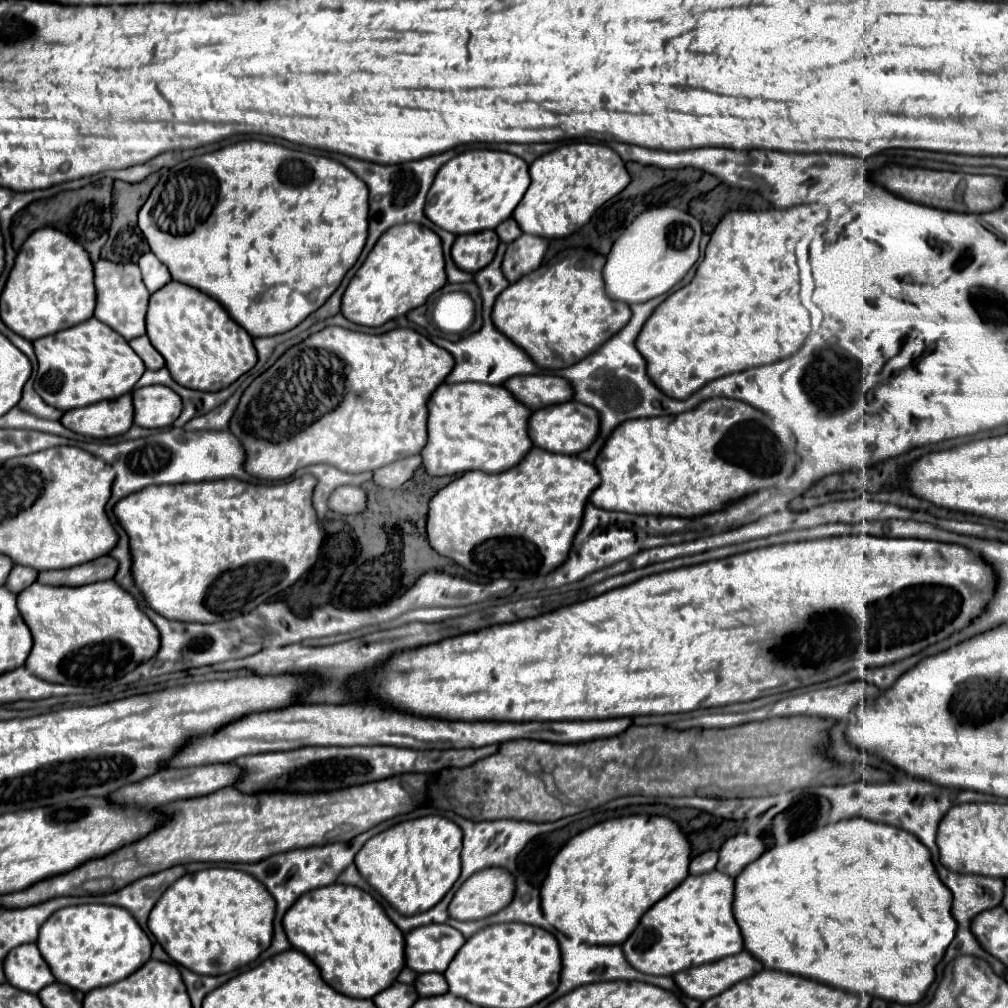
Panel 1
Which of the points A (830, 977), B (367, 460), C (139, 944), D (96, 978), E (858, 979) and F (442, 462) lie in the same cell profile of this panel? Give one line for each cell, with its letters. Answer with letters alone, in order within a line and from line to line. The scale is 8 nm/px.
A E
B
C D
F

